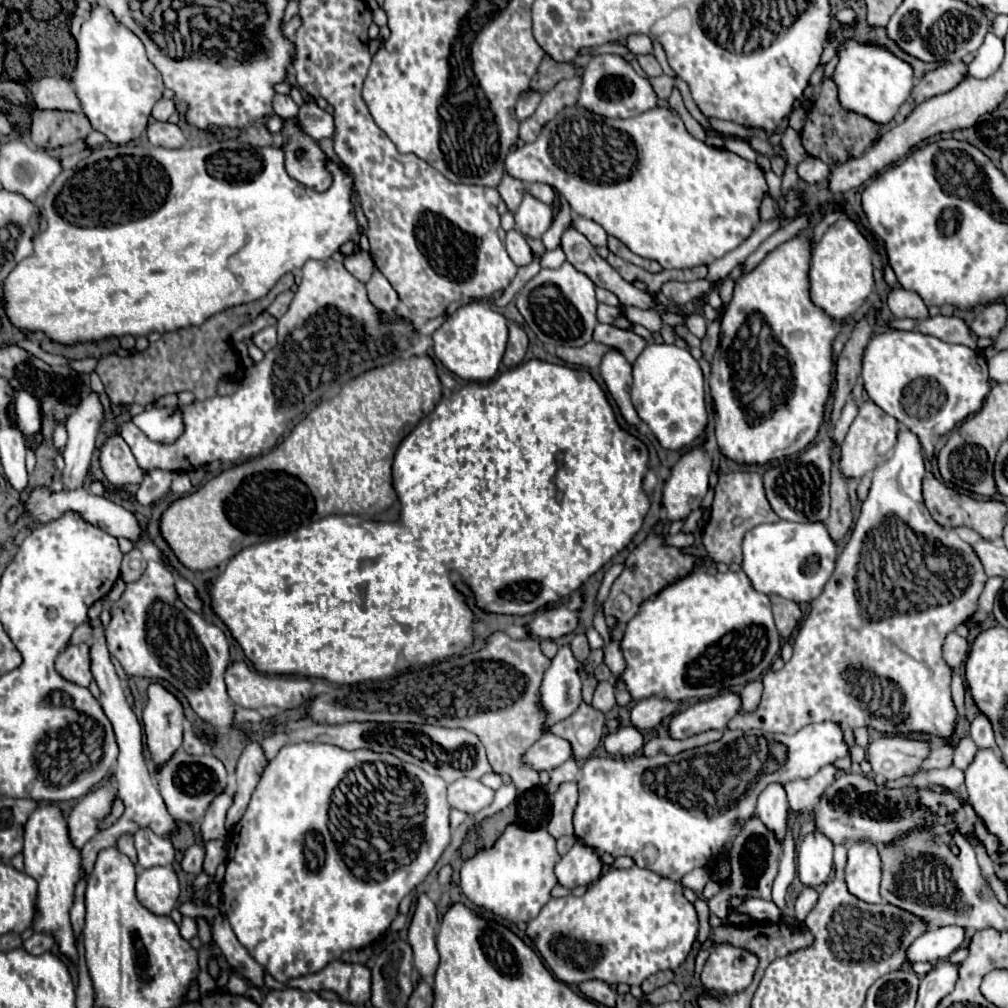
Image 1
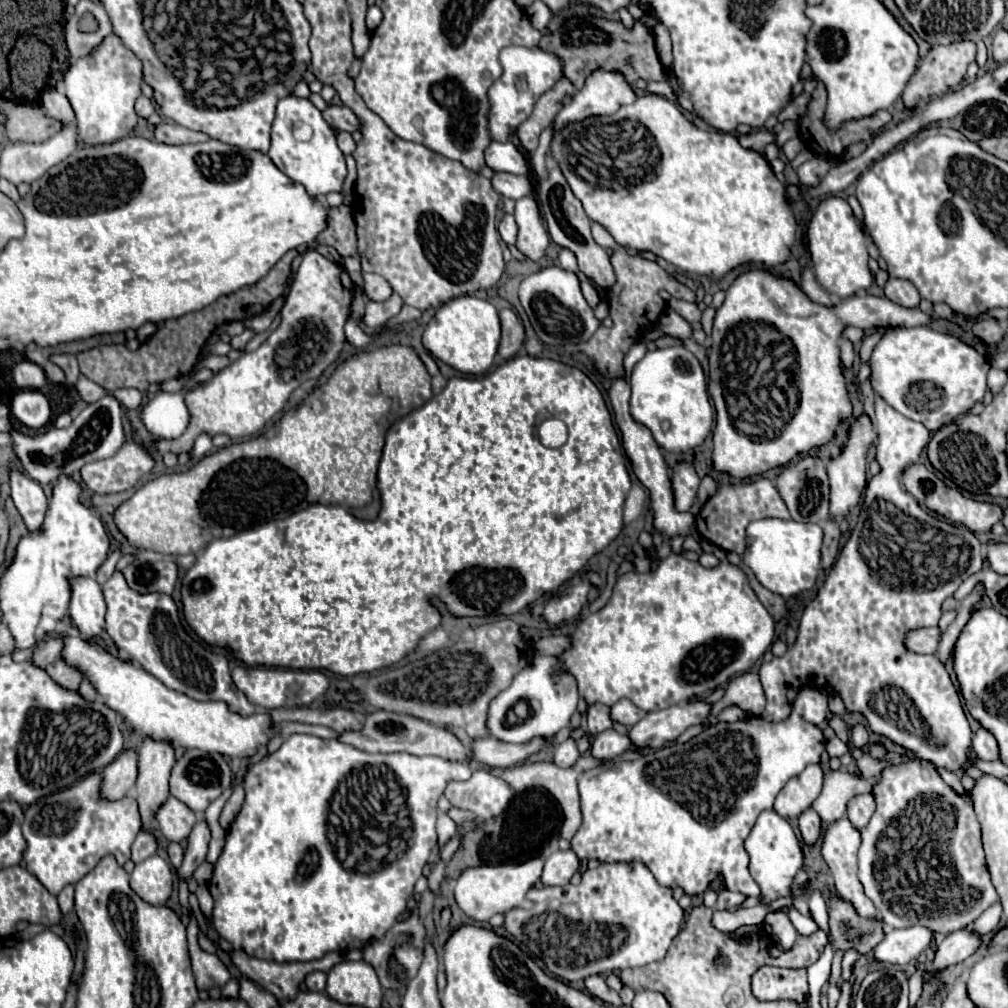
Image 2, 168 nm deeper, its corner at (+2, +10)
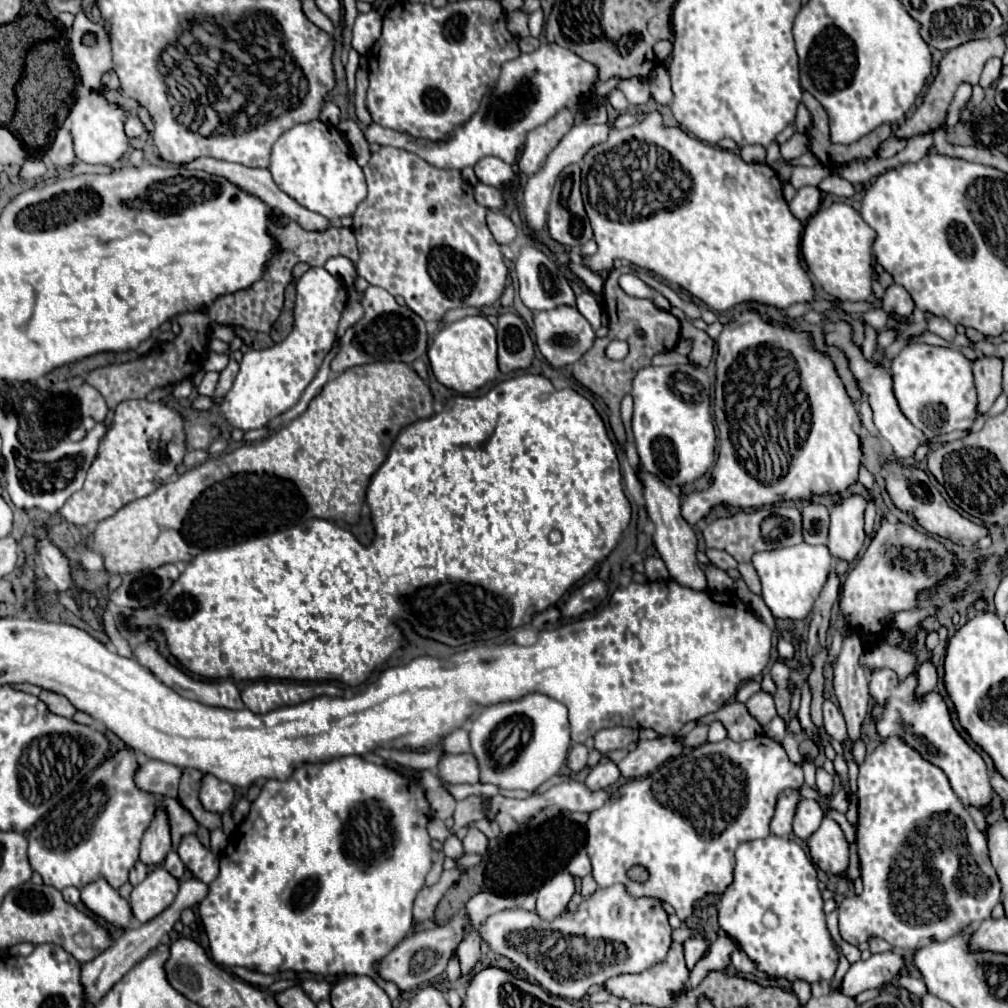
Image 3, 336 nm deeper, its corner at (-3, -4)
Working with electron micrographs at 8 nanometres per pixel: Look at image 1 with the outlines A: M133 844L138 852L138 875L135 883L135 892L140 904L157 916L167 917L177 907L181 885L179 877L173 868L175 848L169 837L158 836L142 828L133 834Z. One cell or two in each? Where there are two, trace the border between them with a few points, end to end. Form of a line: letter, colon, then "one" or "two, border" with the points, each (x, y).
A: two, border (171, 866), (153, 865), (140, 869)

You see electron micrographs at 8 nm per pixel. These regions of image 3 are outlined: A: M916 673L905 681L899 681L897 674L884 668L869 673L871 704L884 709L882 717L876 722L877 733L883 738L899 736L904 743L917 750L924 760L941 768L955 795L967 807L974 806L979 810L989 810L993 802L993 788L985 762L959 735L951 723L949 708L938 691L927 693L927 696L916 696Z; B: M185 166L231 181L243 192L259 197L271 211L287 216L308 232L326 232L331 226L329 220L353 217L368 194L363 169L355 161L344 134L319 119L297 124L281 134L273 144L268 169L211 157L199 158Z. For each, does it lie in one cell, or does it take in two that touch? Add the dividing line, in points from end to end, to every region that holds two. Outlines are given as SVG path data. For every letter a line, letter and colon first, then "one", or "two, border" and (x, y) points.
A: one
B: two, border (268, 169), (273, 181), (283, 191), (298, 203), (323, 215), (328, 220)

